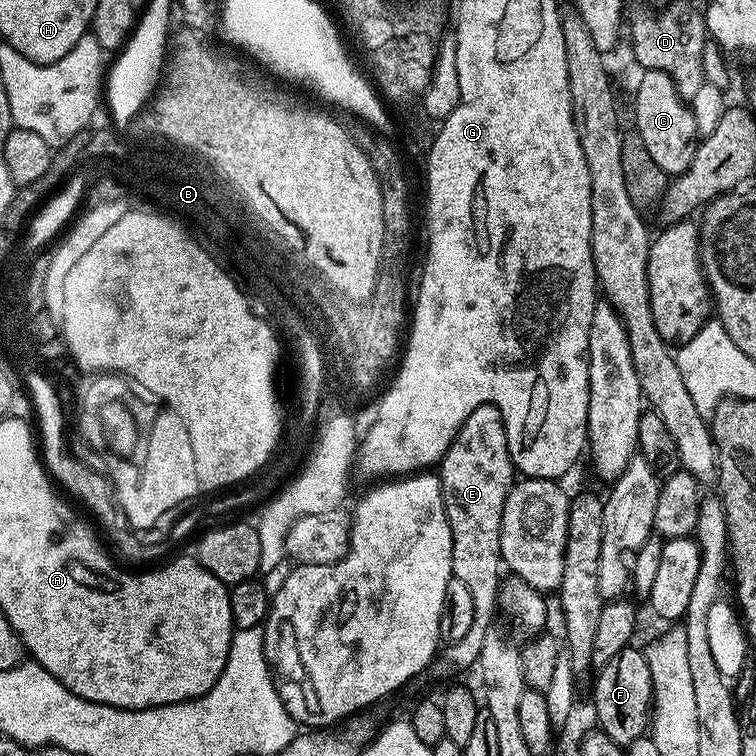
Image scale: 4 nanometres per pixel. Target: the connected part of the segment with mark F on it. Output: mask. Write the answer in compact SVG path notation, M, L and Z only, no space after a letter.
M636 646L623 648L606 666L599 669L596 685L592 688L592 704L596 707L599 731L605 732L614 742L627 746L645 735L650 728L652 714L652 679L648 657Z

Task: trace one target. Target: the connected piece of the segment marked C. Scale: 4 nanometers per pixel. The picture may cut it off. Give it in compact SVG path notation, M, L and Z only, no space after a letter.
M649 68L639 73L640 81L636 84L636 122L634 129L642 136L650 155L657 162L669 177L675 178L681 176L690 166L690 162L696 153L696 145L698 143L698 135L696 136L696 116L691 112L689 101L683 100L678 94L678 90L674 86L674 82L670 78L670 74L666 74L657 68Z

